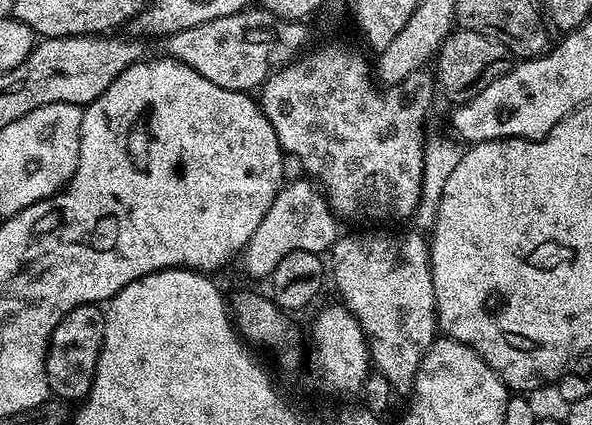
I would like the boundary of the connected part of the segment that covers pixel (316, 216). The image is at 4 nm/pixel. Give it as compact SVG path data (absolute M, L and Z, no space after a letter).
M307 179L286 182L273 199L273 207L265 211L265 219L261 219L257 231L253 231L249 243L243 248L243 269L251 277L267 279L289 251L326 254L341 236L339 225L340 218L332 211L318 184Z

